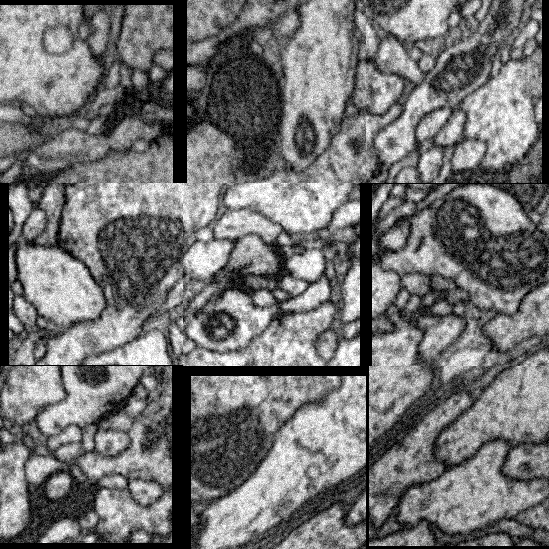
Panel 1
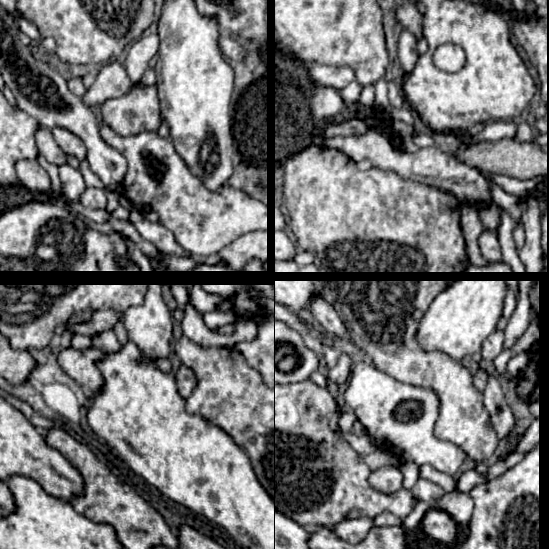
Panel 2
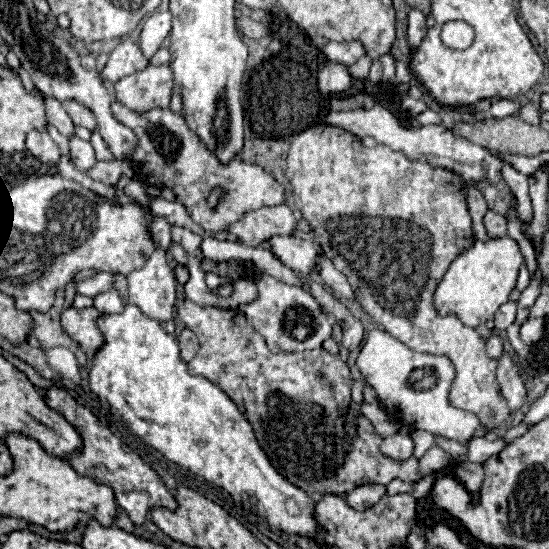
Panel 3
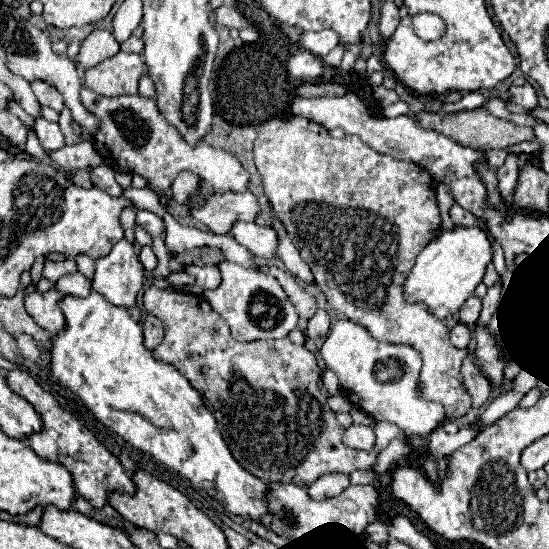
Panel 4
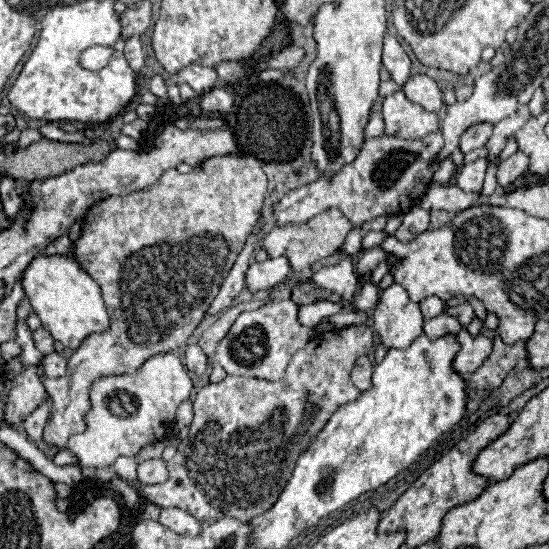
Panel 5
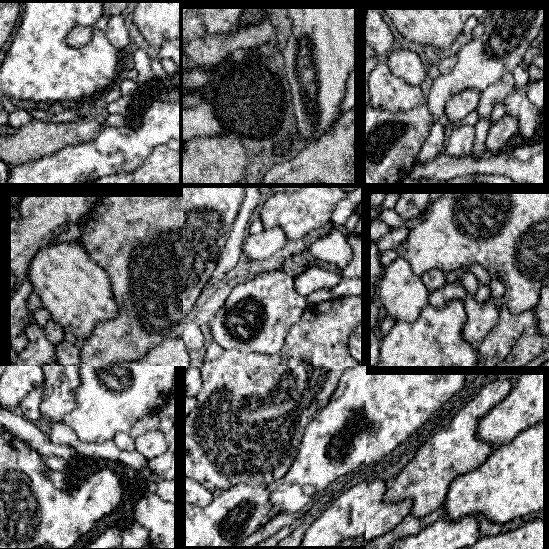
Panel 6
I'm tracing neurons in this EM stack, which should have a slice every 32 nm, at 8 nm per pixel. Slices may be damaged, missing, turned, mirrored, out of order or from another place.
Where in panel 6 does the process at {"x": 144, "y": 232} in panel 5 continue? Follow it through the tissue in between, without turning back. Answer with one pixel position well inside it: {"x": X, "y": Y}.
{"x": 168, "y": 245}

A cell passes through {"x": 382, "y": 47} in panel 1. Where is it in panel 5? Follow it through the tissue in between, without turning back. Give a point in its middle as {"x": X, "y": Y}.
{"x": 422, "y": 90}

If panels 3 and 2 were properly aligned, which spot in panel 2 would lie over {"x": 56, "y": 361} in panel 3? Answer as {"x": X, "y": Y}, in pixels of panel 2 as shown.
{"x": 53, "y": 400}

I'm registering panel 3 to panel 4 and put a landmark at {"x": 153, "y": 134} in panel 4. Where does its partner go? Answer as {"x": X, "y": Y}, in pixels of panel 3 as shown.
{"x": 185, "y": 147}

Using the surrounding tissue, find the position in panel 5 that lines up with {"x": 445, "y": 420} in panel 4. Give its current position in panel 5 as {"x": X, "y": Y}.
{"x": 67, "y": 452}

